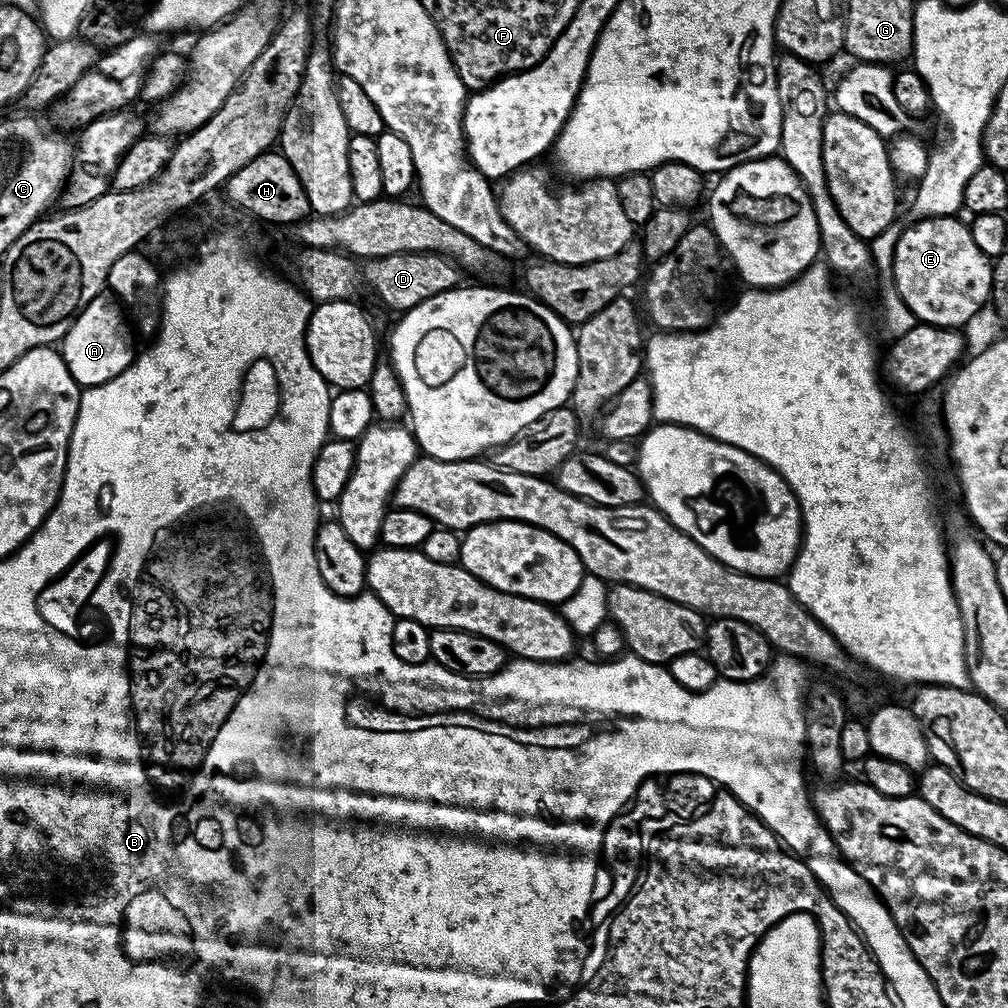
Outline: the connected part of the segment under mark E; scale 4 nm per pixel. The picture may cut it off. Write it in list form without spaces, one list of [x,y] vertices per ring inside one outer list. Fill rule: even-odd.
[[[932,216],[918,221],[916,224],[908,224],[903,231],[900,232],[900,237],[896,243],[896,253],[892,259],[890,275],[896,279],[894,290],[906,302],[906,306],[911,312],[916,315],[917,321],[925,324],[935,324],[937,328],[954,328],[959,329],[960,324],[964,324],[967,320],[972,320],[980,312],[980,307],[985,303],[989,303],[992,294],[992,270],[994,267],[993,261],[989,257],[982,254],[982,250],[978,250],[978,246],[974,246],[974,238],[972,237],[971,227],[967,223],[964,224],[960,220],[955,220],[952,216]]]

